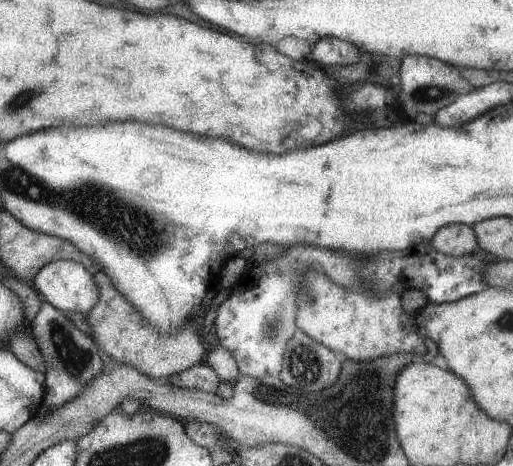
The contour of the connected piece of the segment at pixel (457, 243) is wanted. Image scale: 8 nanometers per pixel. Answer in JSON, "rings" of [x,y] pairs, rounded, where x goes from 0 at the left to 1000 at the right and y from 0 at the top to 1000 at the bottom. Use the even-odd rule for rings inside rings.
{"rings":[[[875,481],[856,489],[836,517],[848,541],[864,541],[867,549],[906,549],[930,536],[930,513],[922,491],[903,481]]]}

